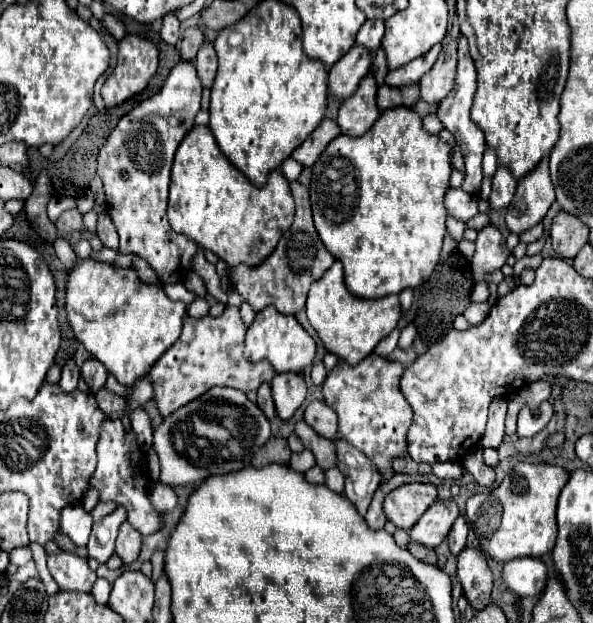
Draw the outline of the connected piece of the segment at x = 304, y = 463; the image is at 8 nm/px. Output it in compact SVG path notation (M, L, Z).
M304 450L302 454L294 454L294 458L292 458L292 468L296 472L306 472L314 464L316 464L316 458L314 458L314 454L310 450Z

